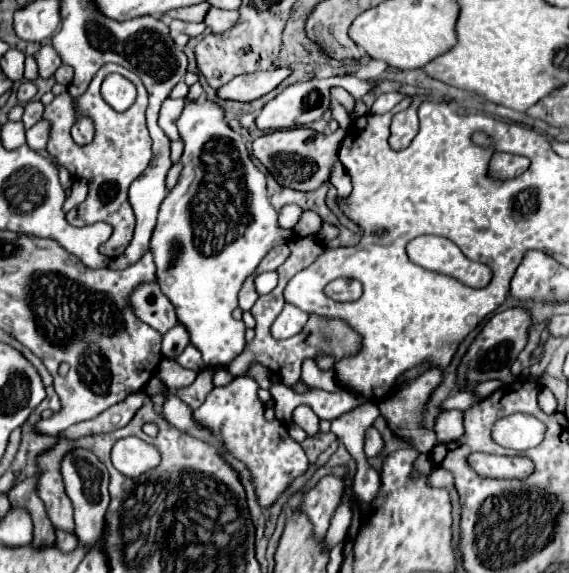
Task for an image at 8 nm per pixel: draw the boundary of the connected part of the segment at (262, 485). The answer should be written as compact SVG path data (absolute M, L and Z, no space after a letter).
M247 376L233 378L227 386L215 386L193 414L197 422L223 438L233 456L249 466L259 504L265 508L279 498L279 494L291 484L293 478L307 470L307 454L301 444L291 440L285 422L265 418L265 404L257 392L259 386L255 380Z

